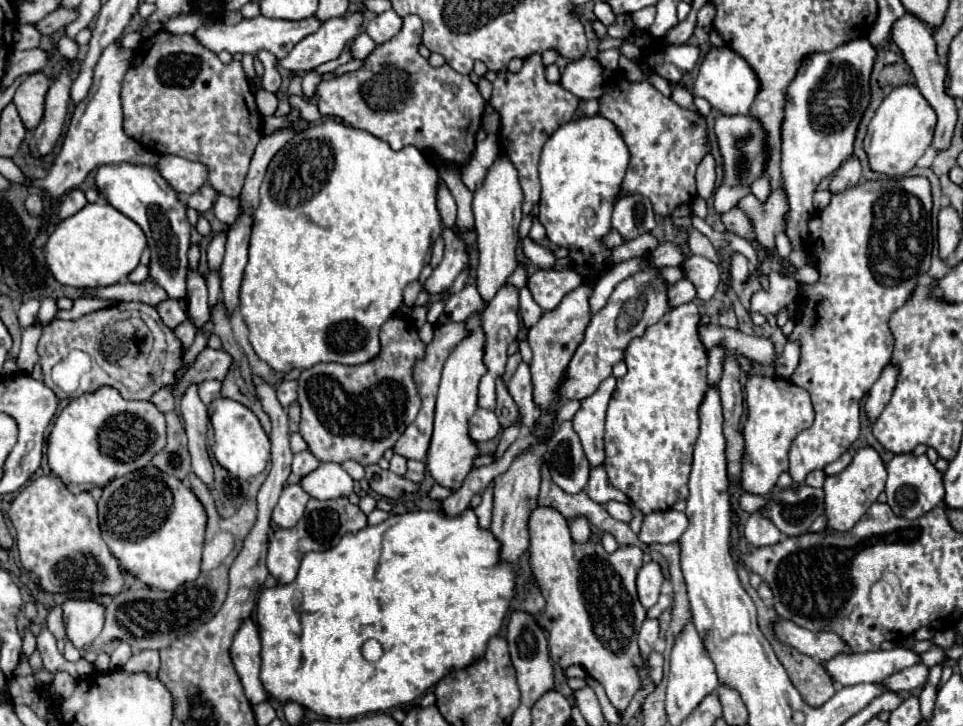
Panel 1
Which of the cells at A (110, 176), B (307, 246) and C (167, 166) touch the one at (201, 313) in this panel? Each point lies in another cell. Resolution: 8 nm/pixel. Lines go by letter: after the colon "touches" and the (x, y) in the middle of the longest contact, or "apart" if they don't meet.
A: touches (186, 285)
B: apart
C: apart

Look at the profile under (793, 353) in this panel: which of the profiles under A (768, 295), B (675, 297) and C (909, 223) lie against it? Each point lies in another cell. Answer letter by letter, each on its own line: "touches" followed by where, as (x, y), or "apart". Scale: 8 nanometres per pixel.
A: apart
B: apart
C: touches (799, 355)

